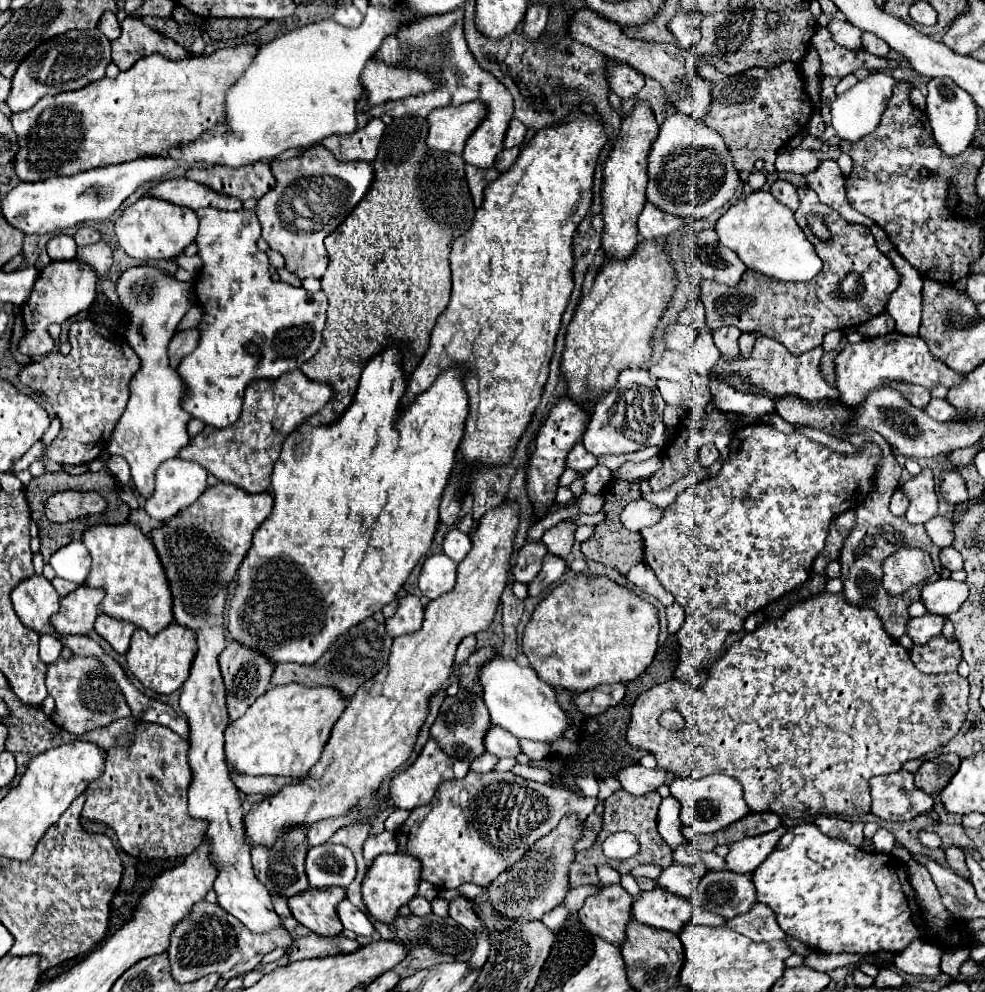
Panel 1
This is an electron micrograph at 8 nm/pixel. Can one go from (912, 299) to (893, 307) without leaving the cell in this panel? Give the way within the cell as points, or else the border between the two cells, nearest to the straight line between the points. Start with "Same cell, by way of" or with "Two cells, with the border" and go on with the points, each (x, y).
Same cell, by way of (902, 313)

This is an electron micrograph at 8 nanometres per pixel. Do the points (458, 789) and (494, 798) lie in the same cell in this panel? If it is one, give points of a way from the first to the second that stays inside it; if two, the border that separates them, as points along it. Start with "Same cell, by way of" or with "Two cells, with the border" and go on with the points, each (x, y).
Same cell, by way of (462, 786)

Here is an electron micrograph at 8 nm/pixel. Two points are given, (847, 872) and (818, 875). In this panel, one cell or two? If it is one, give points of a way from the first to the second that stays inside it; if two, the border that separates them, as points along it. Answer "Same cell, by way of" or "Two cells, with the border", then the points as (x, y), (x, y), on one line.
Same cell, by way of (832, 872)

